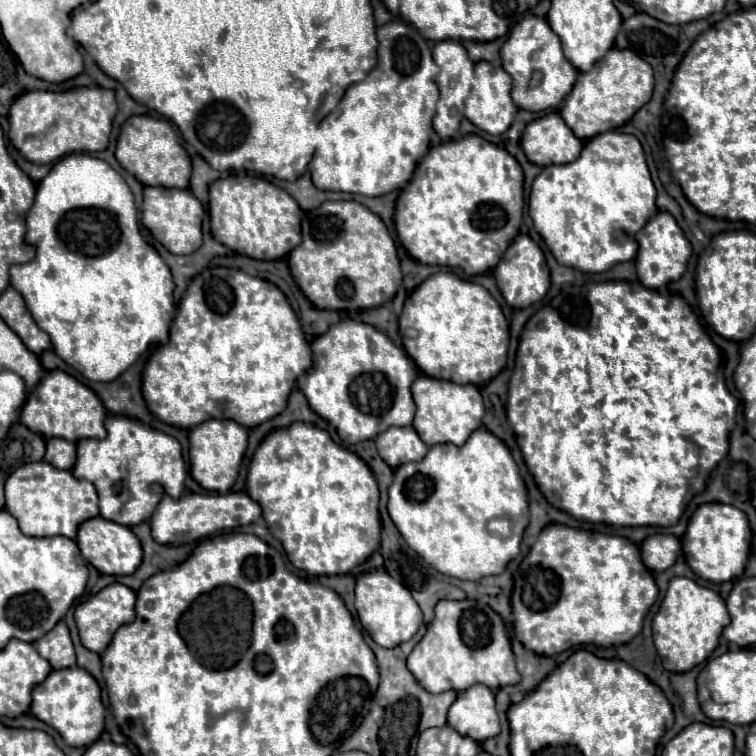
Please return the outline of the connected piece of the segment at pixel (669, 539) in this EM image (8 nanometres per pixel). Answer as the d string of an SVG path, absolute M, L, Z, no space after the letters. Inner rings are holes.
M652 535L642 543L642 561L652 573L666 571L680 553L680 539L674 535Z

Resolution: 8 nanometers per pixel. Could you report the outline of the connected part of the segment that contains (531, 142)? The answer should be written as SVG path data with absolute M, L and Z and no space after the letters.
M558 113L530 121L520 143L526 157L542 167L570 163L582 151L582 141L574 137Z

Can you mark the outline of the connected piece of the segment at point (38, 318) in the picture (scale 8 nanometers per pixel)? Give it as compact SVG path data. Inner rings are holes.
M72 153L72 155L62 157L50 169L50 173L38 183L36 201L34 201L32 209L28 211L28 215L26 215L26 227L28 227L26 243L36 247L36 257L28 263L10 267L10 285L14 289L18 289L18 293L22 293L22 299L26 301L26 309L30 309L30 315L34 317L36 325L50 335L56 355L60 359L64 359L72 369L76 369L80 375L84 375L90 381L108 383L108 381L114 381L118 375L122 375L152 343L166 343L168 327L170 327L170 321L174 317L174 297L172 297L174 281L172 281L172 273L170 273L168 265L162 261L162 257L148 243L144 243L144 239L140 235L134 195L132 195L130 187L126 185L126 181L106 161L96 159L92 155L86 155L86 153Z

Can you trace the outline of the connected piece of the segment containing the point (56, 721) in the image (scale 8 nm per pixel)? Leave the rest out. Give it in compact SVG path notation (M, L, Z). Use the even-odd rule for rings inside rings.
M70 667L52 671L44 683L36 685L32 691L32 715L54 727L66 745L70 747L88 747L98 741L104 731L104 705L100 699L100 687L96 679L82 667Z

